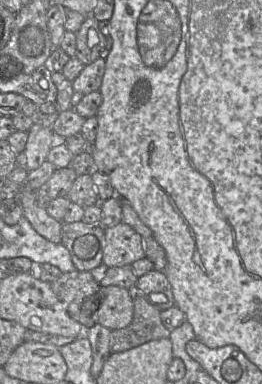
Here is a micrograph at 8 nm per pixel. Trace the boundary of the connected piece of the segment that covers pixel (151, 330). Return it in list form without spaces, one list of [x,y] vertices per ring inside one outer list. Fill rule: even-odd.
[[[137,286],[129,288],[134,304],[132,322],[125,328],[112,330],[110,350],[112,353],[123,352],[152,340],[170,338],[160,317],[161,311],[154,307]]]

